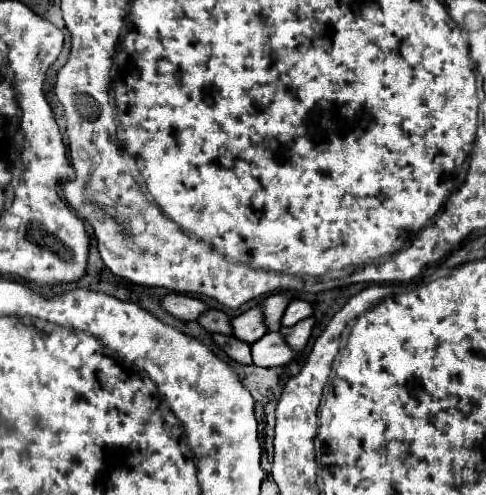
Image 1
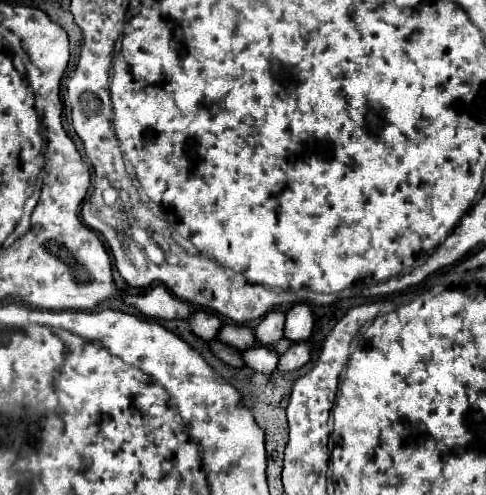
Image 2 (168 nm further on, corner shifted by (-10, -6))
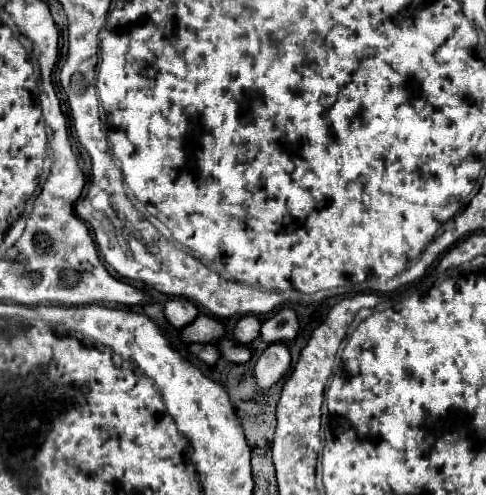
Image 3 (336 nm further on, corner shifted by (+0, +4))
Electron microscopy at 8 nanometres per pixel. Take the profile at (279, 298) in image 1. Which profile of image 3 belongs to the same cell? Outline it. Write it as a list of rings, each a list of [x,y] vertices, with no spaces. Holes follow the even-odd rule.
[[[242,316],[234,328],[234,336],[238,342],[242,344],[250,344],[254,338],[260,336],[260,326],[262,326],[262,320],[258,316]]]

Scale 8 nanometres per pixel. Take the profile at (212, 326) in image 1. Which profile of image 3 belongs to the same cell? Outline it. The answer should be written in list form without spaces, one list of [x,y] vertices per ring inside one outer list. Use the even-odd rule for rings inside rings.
[[[176,298],[176,300],[166,302],[164,314],[166,314],[166,320],[174,328],[184,328],[184,326],[192,324],[192,320],[198,316],[198,308],[192,302],[188,302],[186,298]]]

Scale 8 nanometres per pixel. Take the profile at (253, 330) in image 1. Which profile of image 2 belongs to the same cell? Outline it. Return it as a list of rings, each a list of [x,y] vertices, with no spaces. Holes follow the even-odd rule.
[[[224,324],[220,330],[218,330],[218,336],[216,336],[222,344],[228,344],[240,352],[256,346],[256,338],[254,338],[254,332],[252,328],[248,326],[240,326],[240,324]]]

